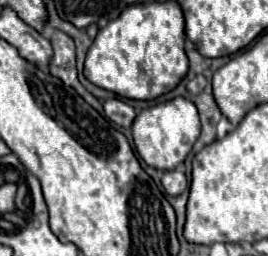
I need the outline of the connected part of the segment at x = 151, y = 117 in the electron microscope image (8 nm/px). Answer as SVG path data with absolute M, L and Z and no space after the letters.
M174 97L170 101L142 109L132 123L132 137L138 155L150 167L162 171L170 171L182 165L186 155L192 151L192 145L198 139L198 135L200 135L198 109L192 101L186 101L186 97Z

